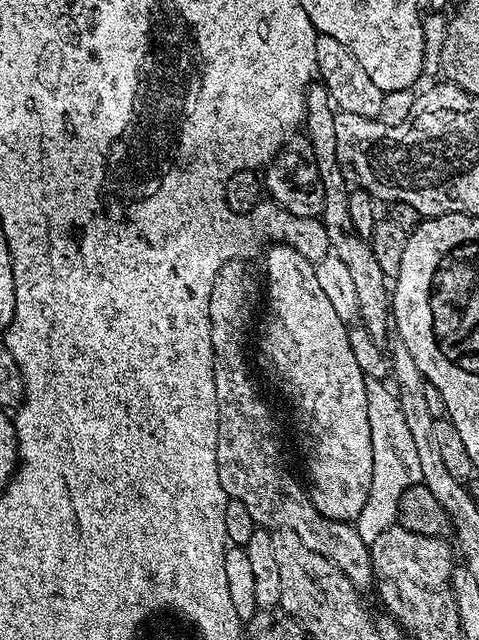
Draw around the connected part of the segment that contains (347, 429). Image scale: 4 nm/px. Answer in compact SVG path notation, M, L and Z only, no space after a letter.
M272 245L267 248L268 256L265 257L264 263L268 266L268 275L266 271L266 307L268 303L268 324L264 327L264 351L268 354L268 359L272 362L272 367L288 382L288 387L292 390L292 399L297 403L300 409L300 419L304 423L303 430L306 435L314 435L314 441L318 445L320 439L320 447L318 451L314 451L314 459L306 459L306 469L308 469L307 482L310 484L310 494L312 496L312 504L319 509L321 515L325 515L327 519L334 521L342 521L343 523L352 523L362 511L362 507L366 503L366 497L369 496L372 474L374 473L374 452L371 449L370 437L370 420L367 416L367 389L366 376L362 369L358 367L357 358L350 349L350 337L348 336L349 324L338 314L334 313L334 307L330 305L329 298L322 293L322 288L315 280L315 269L313 260L302 257L302 253L298 253L292 247L283 245Z

